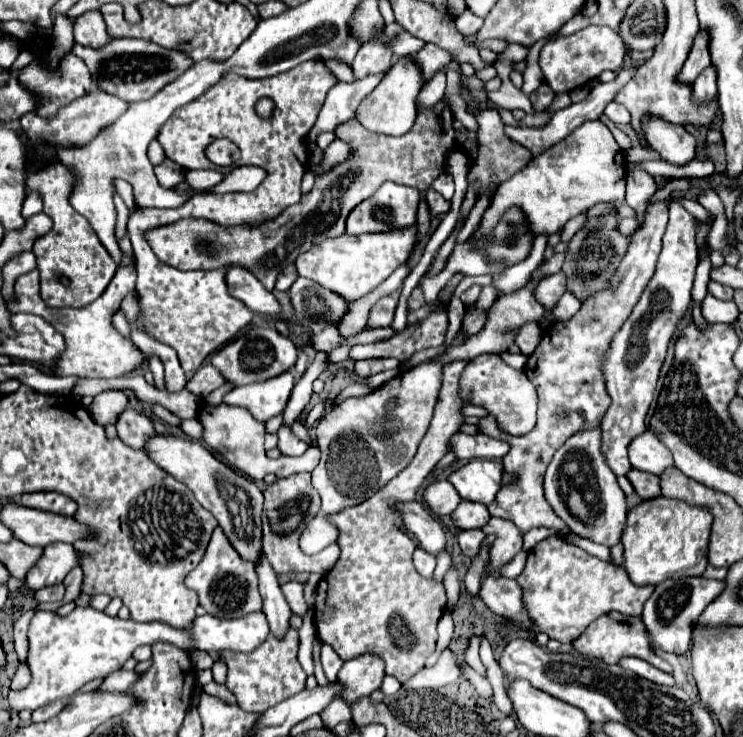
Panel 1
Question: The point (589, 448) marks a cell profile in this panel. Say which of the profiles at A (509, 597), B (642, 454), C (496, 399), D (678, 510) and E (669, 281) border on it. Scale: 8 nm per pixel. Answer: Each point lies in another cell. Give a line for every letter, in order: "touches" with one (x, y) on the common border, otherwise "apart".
A: apart
B: apart
C: apart
D: touches (624, 525)
E: touches (604, 455)

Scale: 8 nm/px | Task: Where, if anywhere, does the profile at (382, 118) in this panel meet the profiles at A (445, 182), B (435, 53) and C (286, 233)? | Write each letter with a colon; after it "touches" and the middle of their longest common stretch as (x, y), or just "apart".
A: apart
B: touches (419, 70)
C: touches (384, 133)

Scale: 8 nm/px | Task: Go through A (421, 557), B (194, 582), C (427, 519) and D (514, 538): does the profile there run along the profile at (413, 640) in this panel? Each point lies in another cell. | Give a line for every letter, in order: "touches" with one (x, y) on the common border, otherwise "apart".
A: touches (415, 566)
B: apart
C: touches (396, 512)
D: apart

